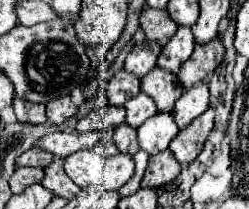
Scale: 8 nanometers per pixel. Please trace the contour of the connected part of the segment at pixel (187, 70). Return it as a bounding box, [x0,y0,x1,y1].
[178,36,224,90]

